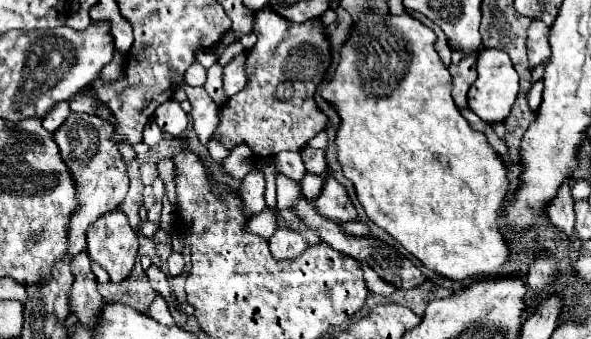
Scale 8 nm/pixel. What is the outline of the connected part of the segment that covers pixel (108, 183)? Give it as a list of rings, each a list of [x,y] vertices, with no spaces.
[[[69,114],[67,122],[55,132],[55,142],[61,150],[61,156],[69,170],[73,172],[73,178],[77,182],[77,198],[79,198],[79,210],[71,216],[69,224],[69,254],[77,254],[85,250],[85,232],[87,228],[101,216],[111,210],[115,210],[129,188],[127,168],[125,160],[113,142],[113,126],[97,116],[91,114]]]

